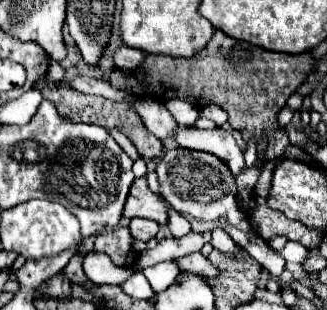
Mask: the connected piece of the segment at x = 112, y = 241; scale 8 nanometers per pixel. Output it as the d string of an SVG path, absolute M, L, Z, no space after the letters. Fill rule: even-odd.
M117 227L111 233L100 234L96 237L94 251L102 253L111 253L109 257L113 263L119 266L125 266L128 257L134 260L137 255L143 251L143 243L135 241L129 233L129 227Z

